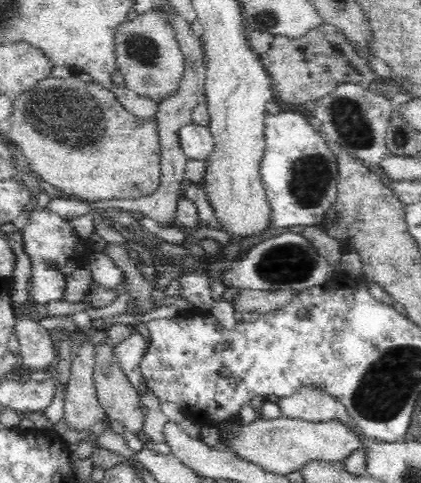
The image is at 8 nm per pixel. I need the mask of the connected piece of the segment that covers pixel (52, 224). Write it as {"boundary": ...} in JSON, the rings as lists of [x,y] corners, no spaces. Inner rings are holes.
{"boundary":[[[34,208],[29,215],[28,224],[22,229],[24,250],[32,261],[31,279],[29,282],[29,296],[36,303],[49,303],[58,299],[63,299],[65,293],[65,283],[67,275],[73,273],[81,263],[89,261],[93,249],[85,255],[80,255],[75,250],[79,245],[80,238],[74,234],[71,224],[64,220],[57,213],[50,210]]]}

